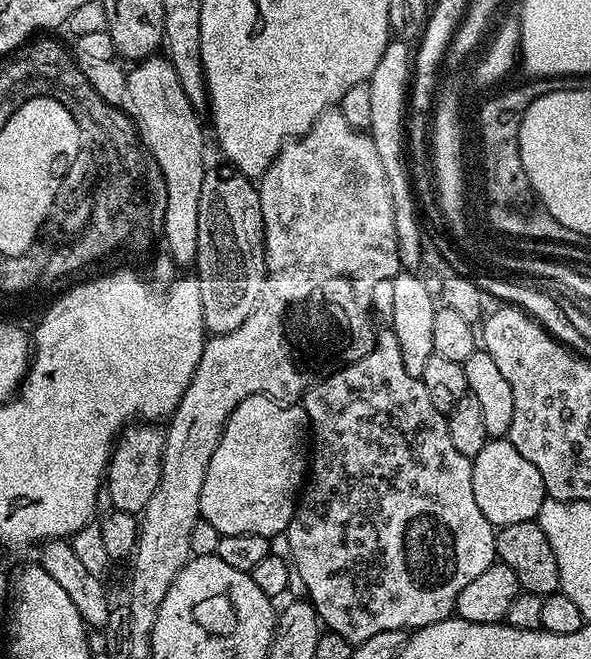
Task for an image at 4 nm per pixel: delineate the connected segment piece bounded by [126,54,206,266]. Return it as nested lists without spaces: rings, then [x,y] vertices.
[[[153,54],[133,63],[126,73],[133,107],[130,115],[140,143],[153,155],[166,182],[163,247],[177,266],[191,265],[198,250],[198,198],[202,198],[202,178],[206,171],[205,165],[196,164],[196,136],[202,135],[204,128],[196,124],[197,109],[186,98],[174,66],[163,55]]]

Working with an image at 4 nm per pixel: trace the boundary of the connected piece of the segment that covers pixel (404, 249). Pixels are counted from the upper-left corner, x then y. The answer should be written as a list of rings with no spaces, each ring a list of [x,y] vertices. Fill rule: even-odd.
[[[398,38],[389,41],[386,50],[383,51],[382,58],[379,59],[374,68],[374,74],[367,81],[370,86],[369,105],[372,107],[368,133],[374,142],[374,148],[378,151],[378,158],[381,159],[382,168],[390,186],[391,201],[394,202],[395,234],[398,238],[401,267],[407,271],[417,271],[422,262],[421,219],[412,182],[410,186],[403,154],[406,152],[408,85],[412,72],[412,52],[408,48],[409,45]]]

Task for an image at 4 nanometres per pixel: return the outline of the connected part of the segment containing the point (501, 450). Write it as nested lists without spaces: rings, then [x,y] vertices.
[[[490,438],[478,454],[471,457],[472,481],[474,482],[474,499],[478,501],[478,510],[486,514],[486,518],[497,529],[510,526],[514,522],[526,522],[535,520],[537,514],[542,510],[542,502],[546,499],[542,474],[506,438]]]

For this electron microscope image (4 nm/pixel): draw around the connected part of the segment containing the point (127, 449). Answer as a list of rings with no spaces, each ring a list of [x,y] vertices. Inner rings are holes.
[[[136,422],[121,432],[108,461],[106,496],[112,499],[111,507],[117,512],[143,513],[154,490],[158,490],[162,478],[164,457],[164,432],[155,423]]]

